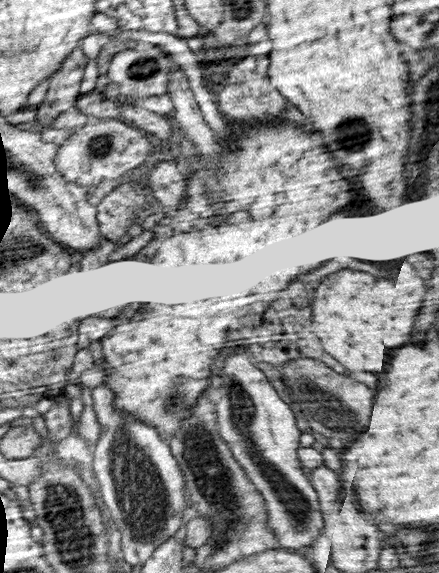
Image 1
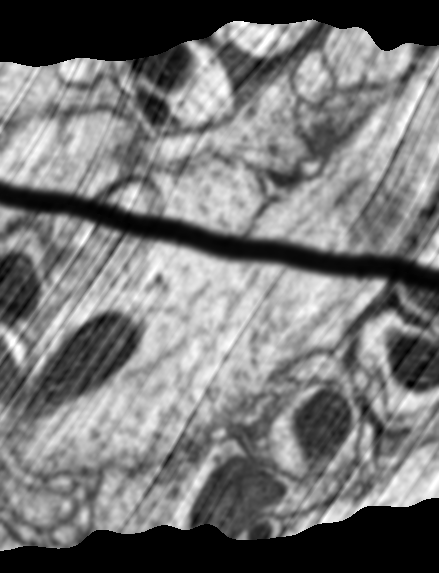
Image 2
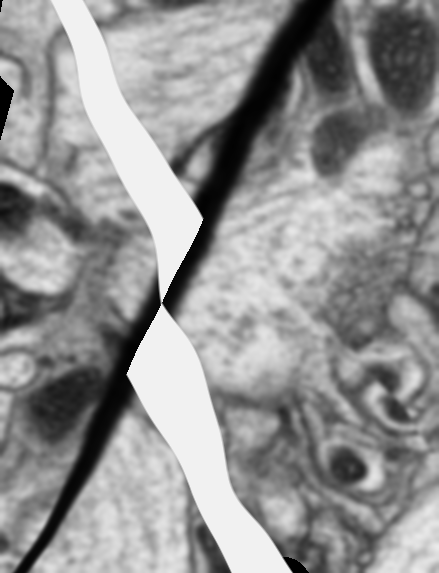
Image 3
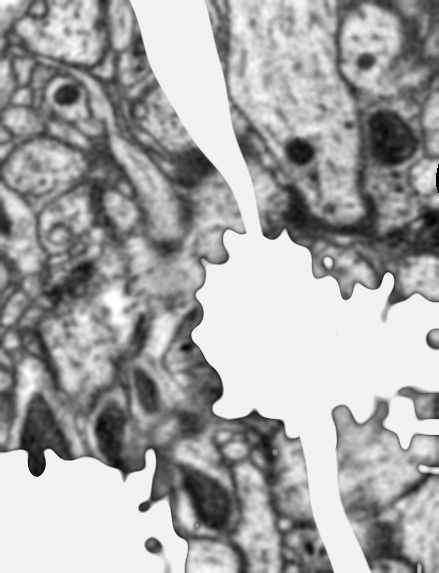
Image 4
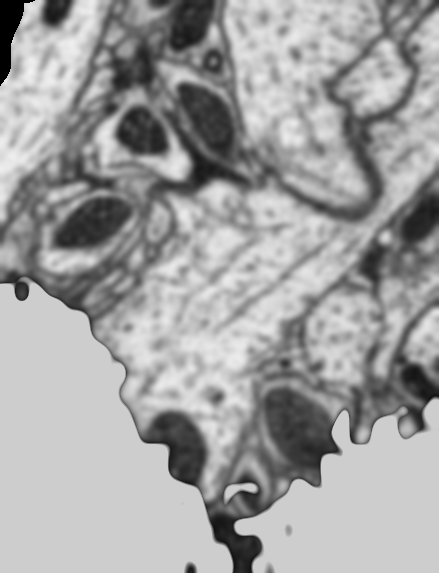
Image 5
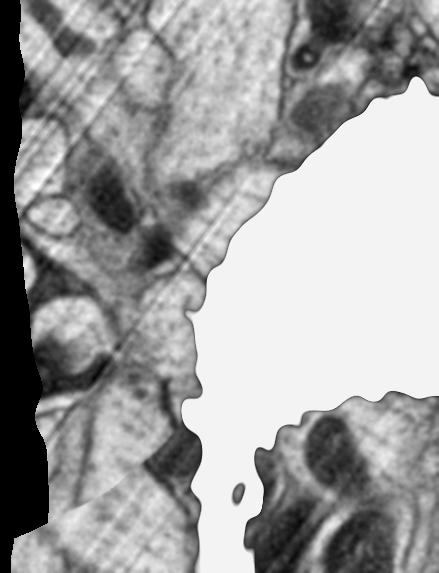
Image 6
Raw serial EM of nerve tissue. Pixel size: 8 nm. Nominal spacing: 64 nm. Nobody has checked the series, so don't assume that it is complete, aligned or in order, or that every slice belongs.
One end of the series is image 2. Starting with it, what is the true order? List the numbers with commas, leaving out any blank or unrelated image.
2, 5, 6, 3, 1, 4

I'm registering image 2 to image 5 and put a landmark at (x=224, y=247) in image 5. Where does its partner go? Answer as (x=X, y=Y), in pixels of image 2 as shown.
(x=309, y=277)

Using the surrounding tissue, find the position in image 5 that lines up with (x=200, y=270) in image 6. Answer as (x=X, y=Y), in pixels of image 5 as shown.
(x=326, y=287)

